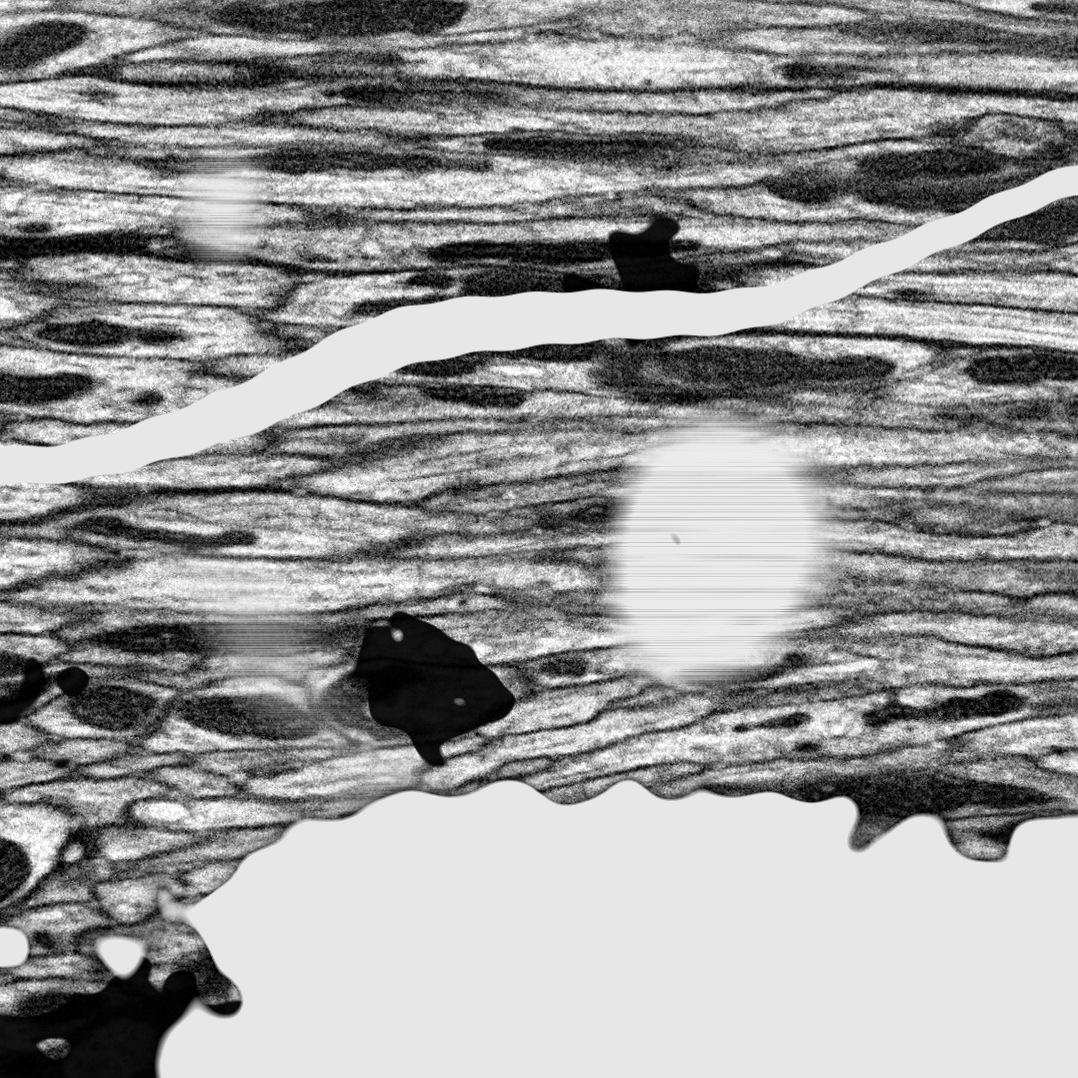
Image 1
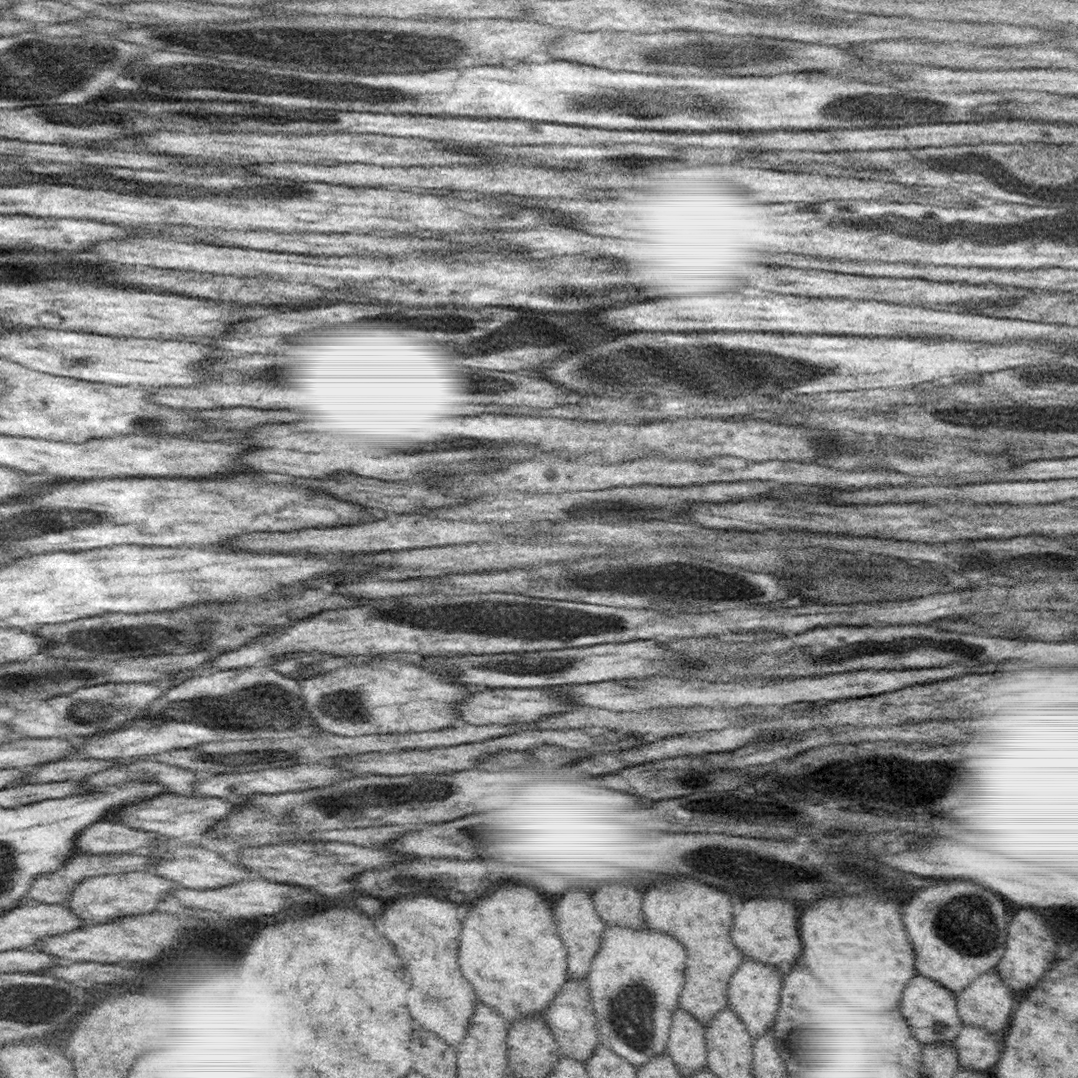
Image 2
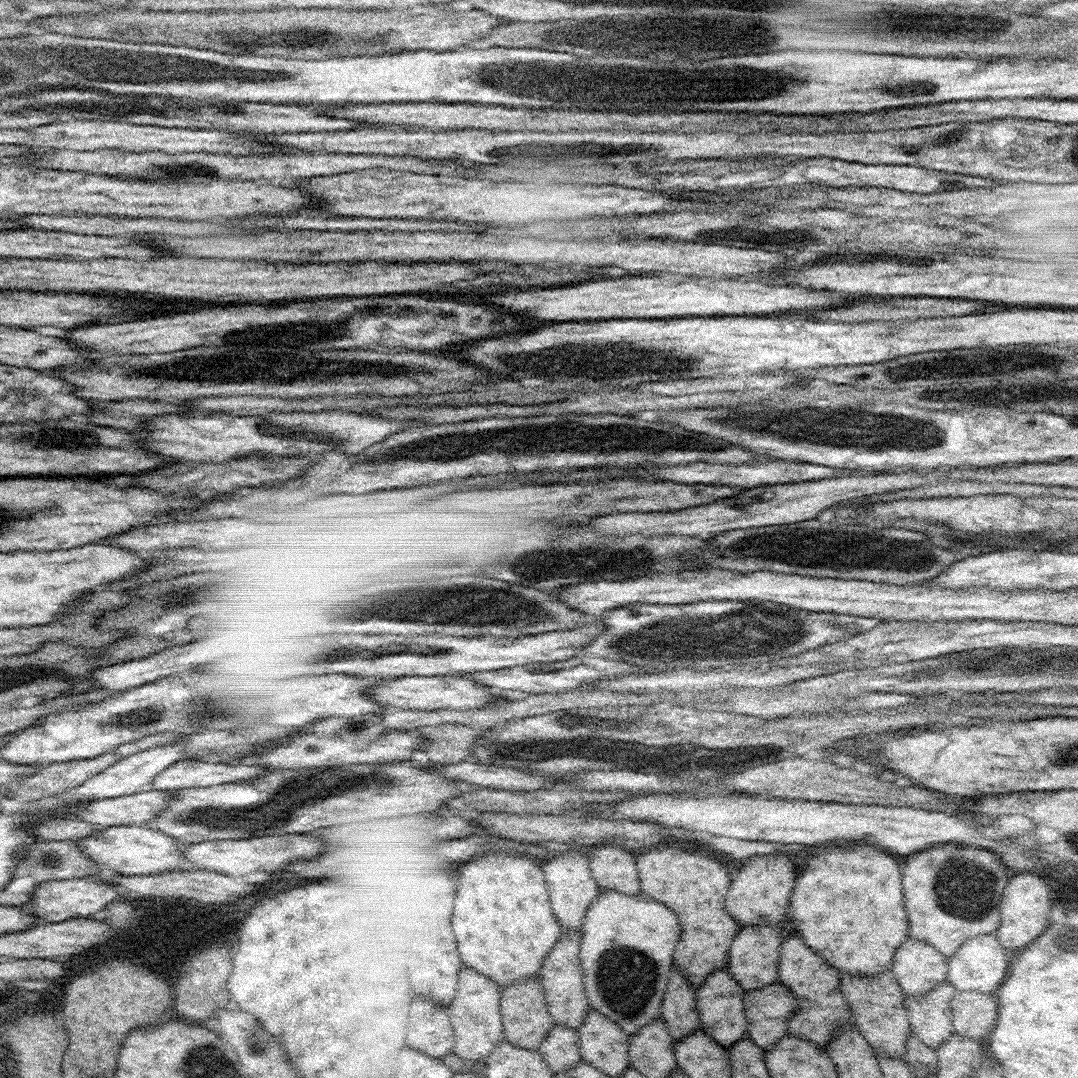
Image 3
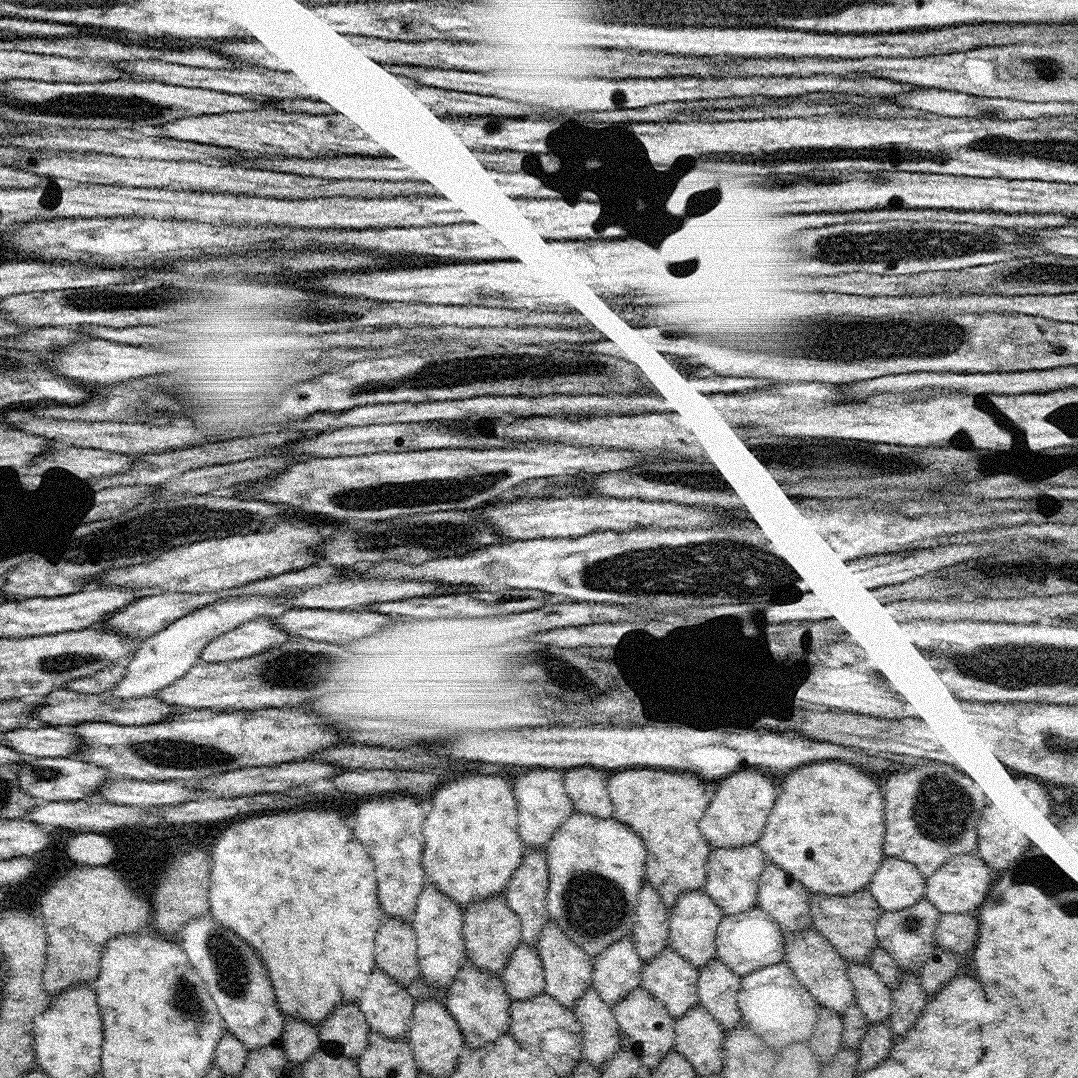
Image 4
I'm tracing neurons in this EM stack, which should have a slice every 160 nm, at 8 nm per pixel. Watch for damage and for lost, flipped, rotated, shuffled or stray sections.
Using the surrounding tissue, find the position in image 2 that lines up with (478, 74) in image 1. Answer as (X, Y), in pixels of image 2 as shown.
(509, 108)

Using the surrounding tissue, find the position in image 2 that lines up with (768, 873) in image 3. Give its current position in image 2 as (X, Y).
(779, 891)

